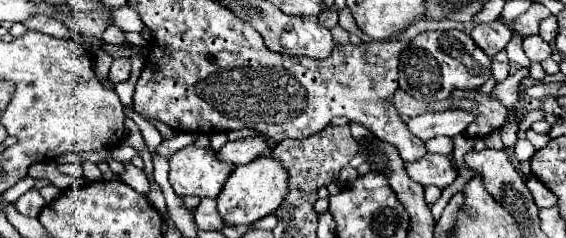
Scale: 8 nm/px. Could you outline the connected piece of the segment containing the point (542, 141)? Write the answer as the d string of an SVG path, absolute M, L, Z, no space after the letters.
M532 128L526 132L526 138L532 142L532 146L534 146L536 150L544 148L544 146L550 142L550 136L548 136L548 134L538 134L538 132L534 132Z

